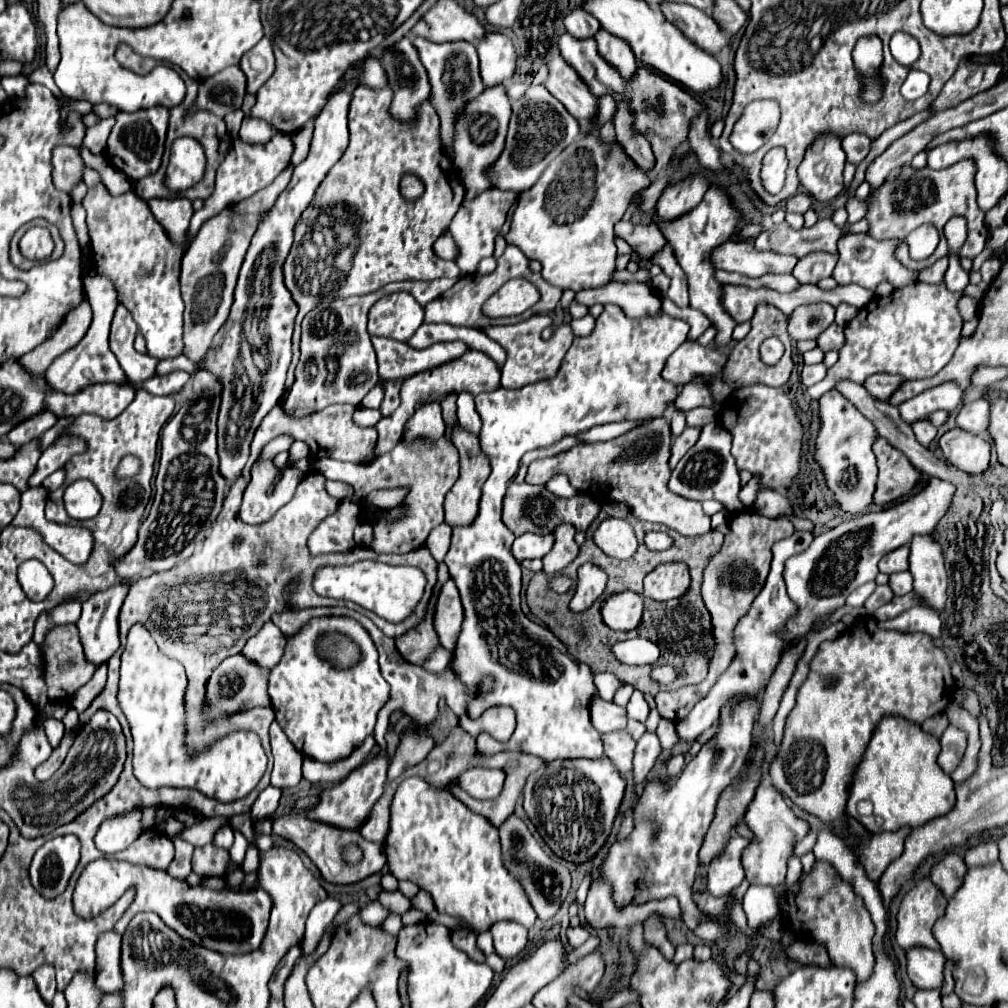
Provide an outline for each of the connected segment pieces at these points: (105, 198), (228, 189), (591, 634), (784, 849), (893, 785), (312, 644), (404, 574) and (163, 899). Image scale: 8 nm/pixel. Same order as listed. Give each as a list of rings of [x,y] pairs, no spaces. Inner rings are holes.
[[[98,184],[96,188],[92,188],[92,190],[88,190],[88,194],[86,194],[86,198],[84,198],[84,208],[86,208],[86,212],[88,212],[88,228],[90,228],[90,238],[92,238],[92,252],[94,252],[94,264],[98,264],[98,270],[100,270],[100,264],[102,264],[102,274],[106,274],[106,276],[110,276],[112,280],[114,280],[114,286],[118,288],[118,298],[120,298],[120,302],[130,310],[130,314],[132,314],[132,318],[134,318],[134,322],[138,324],[138,330],[140,330],[140,334],[144,336],[144,340],[146,340],[146,348],[148,348],[148,354],[150,356],[154,356],[154,358],[158,358],[158,360],[162,360],[162,358],[176,358],[176,356],[180,356],[182,354],[182,350],[184,350],[184,344],[182,344],[182,312],[184,312],[184,302],[182,302],[182,298],[180,298],[180,284],[178,284],[178,276],[180,276],[180,260],[182,260],[182,254],[184,254],[184,250],[180,248],[180,246],[176,246],[176,244],[172,244],[170,242],[170,238],[168,238],[168,234],[164,232],[164,228],[154,220],[154,216],[152,216],[152,212],[150,212],[150,208],[148,208],[148,204],[142,200],[142,198],[138,198],[134,192],[126,192],[126,194],[122,194],[122,196],[110,196],[108,194],[108,190],[106,190],[106,186],[104,184]]]
[[[276,132],[272,136],[272,140],[268,140],[264,144],[246,144],[240,138],[234,140],[234,144],[230,146],[230,150],[224,156],[222,164],[218,166],[218,172],[216,172],[216,188],[214,188],[212,196],[204,202],[204,208],[198,210],[198,212],[194,212],[194,216],[192,216],[192,222],[190,222],[190,238],[196,236],[196,232],[202,226],[202,222],[206,222],[208,218],[216,216],[222,208],[226,208],[230,204],[236,204],[238,200],[250,198],[258,190],[262,190],[268,184],[272,184],[272,180],[290,164],[292,152],[294,152],[294,144],[292,144],[290,134]]]
[[[538,572],[534,574],[534,578],[530,580],[528,584],[528,590],[526,590],[526,598],[528,598],[528,606],[530,610],[554,632],[554,636],[558,636],[560,642],[566,644],[568,652],[580,660],[580,662],[588,662],[592,666],[592,670],[598,674],[598,672],[612,672],[618,680],[622,682],[630,682],[636,690],[644,692],[644,694],[652,694],[656,696],[660,690],[664,690],[662,684],[658,684],[656,680],[650,678],[650,672],[654,668],[654,664],[650,666],[626,666],[622,662],[618,662],[612,654],[612,646],[616,642],[616,634],[610,634],[610,628],[602,622],[602,616],[600,616],[600,606],[604,600],[596,600],[588,610],[580,612],[580,614],[574,614],[570,612],[568,608],[568,602],[572,598],[570,592],[566,594],[556,594],[556,592],[550,592],[548,588],[548,578],[544,572]]]
[[[760,784],[756,790],[756,796],[752,804],[748,806],[748,812],[744,816],[744,822],[750,826],[754,832],[756,840],[750,842],[746,848],[744,856],[744,872],[746,880],[750,884],[760,884],[760,886],[778,886],[786,878],[786,862],[788,856],[794,852],[794,840],[802,840],[808,834],[808,824],[800,820],[790,806],[784,802],[782,794],[768,784]]]
[[[898,716],[882,720],[852,782],[848,814],[870,834],[896,832],[902,826],[918,828],[938,816],[946,816],[954,808],[956,796],[952,778],[936,762],[938,754],[938,738],[922,732],[918,724],[910,724],[908,720],[898,722]],[[876,816],[882,818],[880,826],[876,824]]]
[[[344,616],[310,620],[296,636],[288,638],[286,656],[272,668],[270,698],[278,724],[294,748],[318,762],[334,764],[348,758],[372,734],[378,710],[388,701],[390,686],[382,678],[378,652],[370,635],[356,620]],[[338,632],[352,638],[360,648],[360,662],[348,670],[336,670],[316,654],[320,634]]]
[[[356,562],[352,566],[320,568],[314,578],[314,588],[320,596],[350,600],[380,618],[398,624],[414,614],[426,588],[426,576],[414,566],[378,566],[378,562]],[[360,594],[360,596],[358,596]]]
[[[106,858],[90,862],[80,874],[74,890],[74,910],[80,916],[96,916],[98,912],[114,904],[128,888],[134,888],[136,896],[130,908],[114,926],[114,932],[122,934],[130,918],[138,912],[156,912],[162,922],[174,928],[182,938],[194,940],[194,944],[202,944],[204,948],[218,950],[222,954],[252,952],[254,948],[260,948],[266,934],[270,896],[266,896],[262,888],[254,888],[248,892],[232,892],[228,888],[194,888],[186,880],[172,878],[168,872],[154,872],[154,868],[132,866],[120,860]]]

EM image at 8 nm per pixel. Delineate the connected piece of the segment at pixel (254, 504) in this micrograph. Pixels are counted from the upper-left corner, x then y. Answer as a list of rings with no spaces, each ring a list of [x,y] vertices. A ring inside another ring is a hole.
[[[258,458],[252,466],[252,480],[246,486],[240,520],[246,524],[262,524],[270,520],[284,504],[290,502],[292,492],[304,478],[304,474],[296,468],[286,468],[276,480],[278,468],[268,466],[262,468],[262,458]]]

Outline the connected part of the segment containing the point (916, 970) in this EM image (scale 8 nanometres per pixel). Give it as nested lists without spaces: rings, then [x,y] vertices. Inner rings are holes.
[[[912,948],[908,956],[908,976],[918,990],[942,988],[946,958],[940,950]]]

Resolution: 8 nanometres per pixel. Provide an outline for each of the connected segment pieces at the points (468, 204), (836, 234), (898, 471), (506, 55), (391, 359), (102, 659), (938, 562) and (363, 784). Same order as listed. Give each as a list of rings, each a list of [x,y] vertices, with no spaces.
[[[490,190],[490,192],[482,192],[480,196],[472,198],[472,200],[464,200],[460,210],[456,212],[448,232],[452,234],[456,246],[458,246],[458,256],[456,256],[456,266],[460,268],[460,274],[474,274],[478,268],[478,262],[486,256],[492,256],[494,252],[494,238],[496,234],[506,234],[510,228],[510,216],[516,208],[518,202],[518,194],[516,192],[504,192],[504,190]]]
[[[818,220],[812,228],[792,230],[786,222],[778,226],[768,226],[756,240],[754,246],[758,250],[772,250],[780,254],[792,254],[792,256],[806,256],[816,250],[836,252],[836,242],[840,236],[848,234],[848,226],[836,226],[832,220]]]
[[[876,438],[874,454],[878,460],[878,482],[874,492],[874,504],[882,506],[896,498],[908,496],[916,488],[916,480],[920,478],[918,470],[910,464],[910,460],[888,444],[884,438]]]
[[[490,34],[478,44],[480,74],[486,86],[504,84],[514,76],[516,70],[516,48],[504,34]]]
[[[372,338],[372,344],[378,356],[378,372],[384,380],[406,380],[424,370],[452,362],[470,350],[464,342],[438,342],[424,350],[416,350],[390,338]]]
[[[116,584],[114,588],[108,588],[106,592],[98,592],[98,596],[86,600],[82,604],[82,616],[78,620],[78,632],[80,642],[84,646],[84,656],[90,664],[100,666],[110,660],[110,656],[118,650],[118,608],[122,606],[122,600],[126,596],[126,584]]]
[[[932,534],[914,536],[910,542],[910,572],[914,576],[914,592],[938,612],[946,602],[946,568],[944,552]]]
[[[378,752],[372,760],[368,760],[362,768],[354,770],[344,782],[340,782],[338,786],[328,786],[318,794],[318,804],[308,808],[306,812],[300,812],[302,816],[310,818],[310,820],[320,820],[324,824],[332,824],[336,828],[346,828],[346,830],[354,830],[358,828],[358,824],[362,824],[362,820],[366,820],[366,816],[370,816],[370,808],[374,806],[374,800],[378,800],[378,796],[382,796],[382,788],[386,782],[386,772],[388,772],[388,758],[386,754]]]

